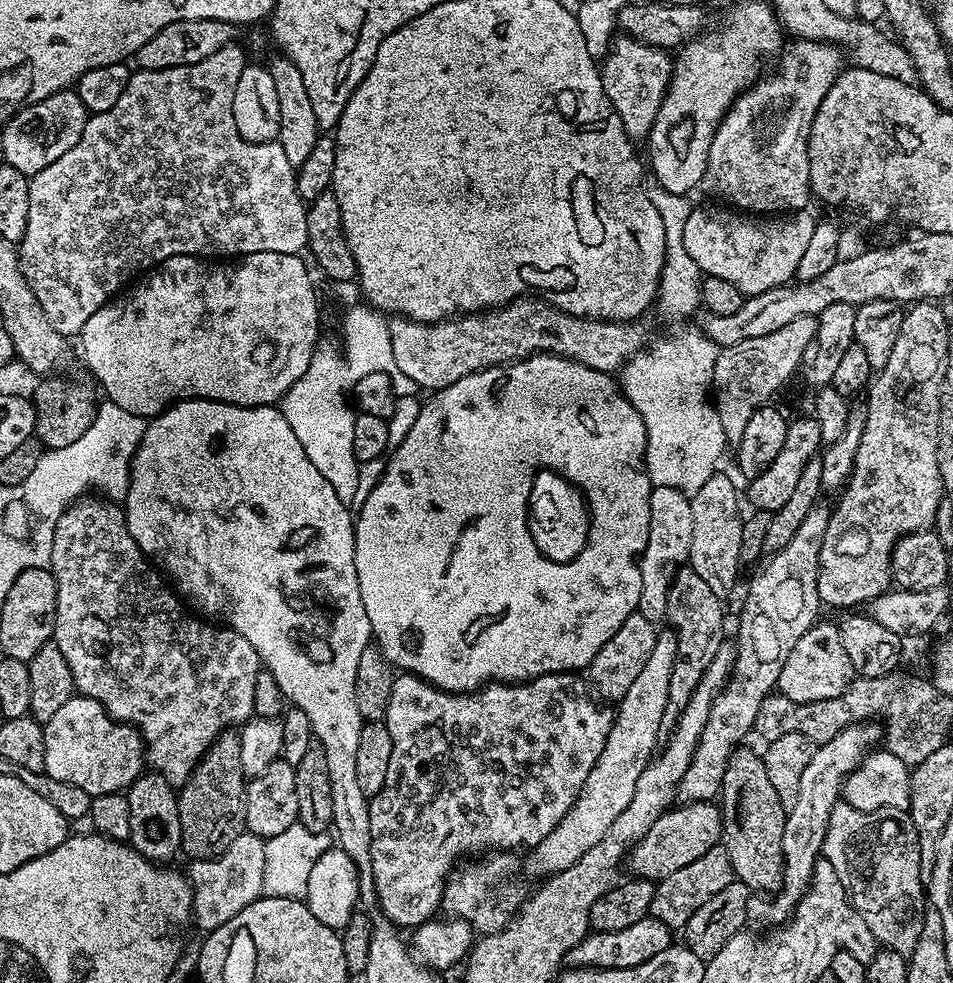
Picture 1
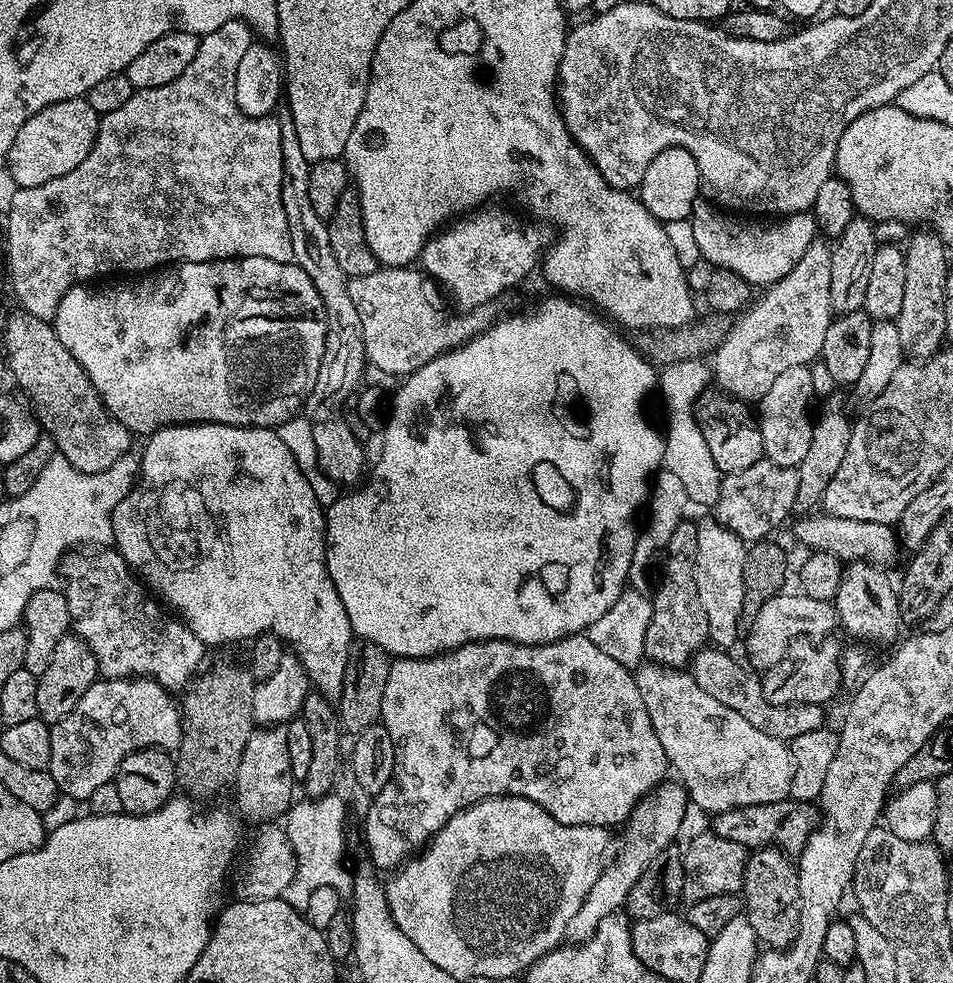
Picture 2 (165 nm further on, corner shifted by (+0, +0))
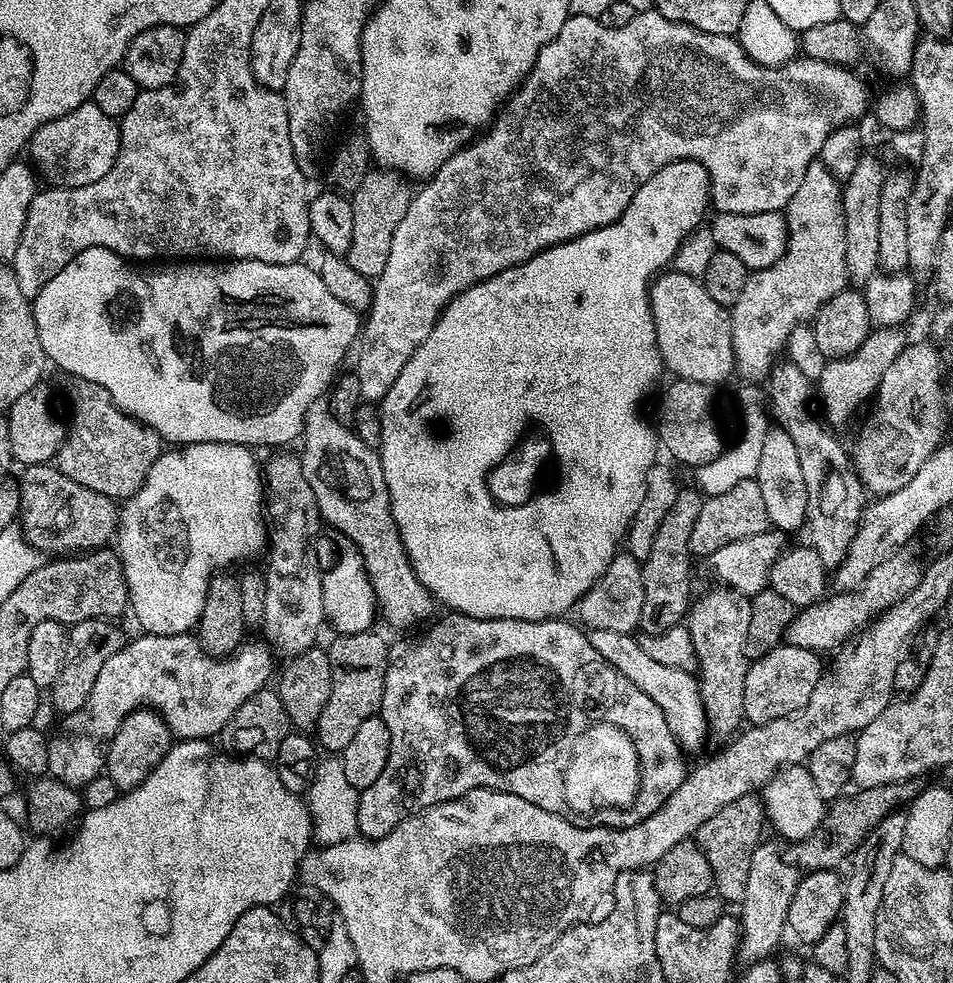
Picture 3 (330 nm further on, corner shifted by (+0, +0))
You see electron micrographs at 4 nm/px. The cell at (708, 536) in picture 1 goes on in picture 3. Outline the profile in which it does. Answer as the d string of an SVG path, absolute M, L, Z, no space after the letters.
M716 586L709 596L691 605L686 617L686 627L694 642L702 706L706 710L708 727L715 735L717 732L720 736L731 737L744 720L744 687L750 663L744 647L750 630L751 605L749 597L741 596L730 588Z

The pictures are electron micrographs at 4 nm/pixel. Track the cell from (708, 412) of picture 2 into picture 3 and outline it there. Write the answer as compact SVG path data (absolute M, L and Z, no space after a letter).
M679 378L664 392L664 401L660 404L660 428L658 440L664 448L680 464L689 470L706 466L706 462L714 462L726 447L726 440L720 437L720 428L716 425L716 416L712 413L713 385L702 382L690 382Z

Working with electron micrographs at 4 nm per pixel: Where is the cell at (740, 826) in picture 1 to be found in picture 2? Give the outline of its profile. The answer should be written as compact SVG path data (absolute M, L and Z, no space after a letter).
M775 846L753 851L743 872L742 902L744 915L765 947L783 950L791 945L801 922L800 874L795 861Z

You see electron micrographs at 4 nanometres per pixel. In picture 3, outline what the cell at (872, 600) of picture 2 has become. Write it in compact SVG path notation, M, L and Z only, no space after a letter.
M784 358L781 359L775 366L772 367L772 372L769 374L766 381L766 400L770 405L770 416L775 423L786 432L790 436L791 441L794 442L794 447L798 450L799 457L799 465L802 466L802 475L803 481L806 482L806 494L809 497L806 500L806 514L805 518L807 520L806 523L806 531L808 530L808 536L810 539L810 546L814 551L818 554L818 558L822 558L822 566L825 570L835 570L840 567L840 563L846 558L846 554L850 550L850 542L854 538L854 534L858 530L858 526L860 525L860 519L862 518L862 514L864 513L864 509L866 507L866 499L864 500L864 496L866 497L866 489L863 484L860 483L860 479L856 477L855 471L850 467L850 452L846 447L844 448L844 444L839 440L837 433L833 431L831 427L819 415L816 416L812 413L812 404L814 408L814 381L810 378L806 378L805 374L802 374L800 370L798 370L797 366L795 366L794 362L791 360Z

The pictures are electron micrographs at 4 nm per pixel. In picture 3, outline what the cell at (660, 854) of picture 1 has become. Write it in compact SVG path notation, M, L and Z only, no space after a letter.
M916 778L893 780L873 788L865 787L860 790L857 796L845 795L827 809L824 823L816 835L809 836L807 840L797 840L791 845L791 859L796 867L804 872L817 872L819 868L835 869L840 866L836 864L843 862L844 856L846 860L855 853L856 848L864 841L869 830L878 826L878 822L882 822L882 818L886 818L901 806L911 804L913 798L920 792L921 787L921 781Z

